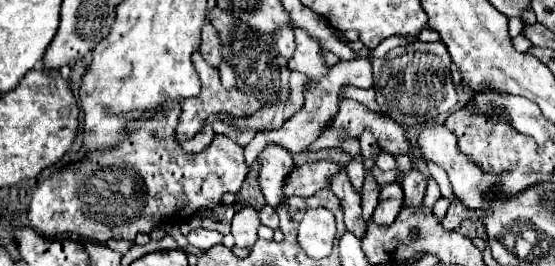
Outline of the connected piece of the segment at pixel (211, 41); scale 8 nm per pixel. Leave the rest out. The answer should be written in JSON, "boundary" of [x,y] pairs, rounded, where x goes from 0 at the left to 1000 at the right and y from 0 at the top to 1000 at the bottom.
{"boundary":[[[368,94],[364,109],[364,169],[360,169],[360,199],[368,214],[368,229],[375,244],[382,244],[386,259],[396,252],[400,237],[400,199],[396,199],[396,147],[393,147],[393,124],[382,94]]]}

